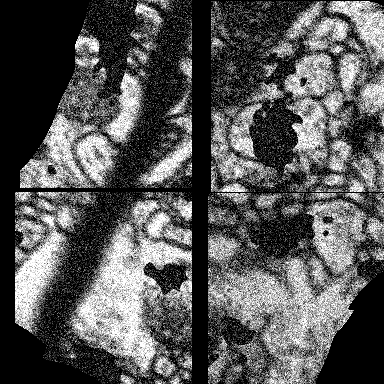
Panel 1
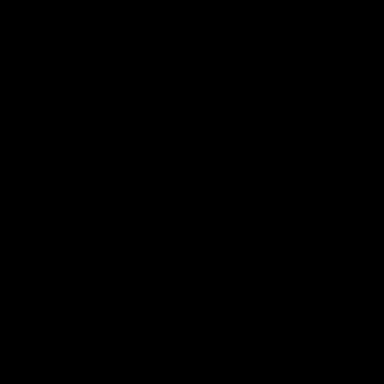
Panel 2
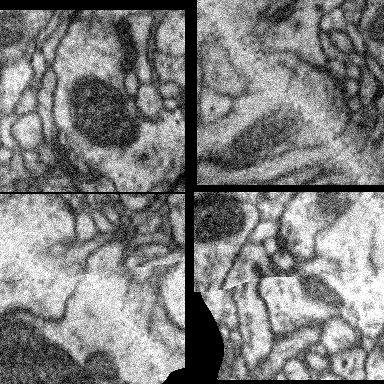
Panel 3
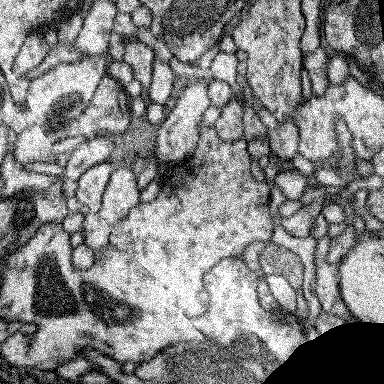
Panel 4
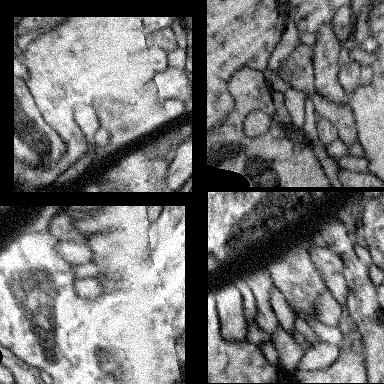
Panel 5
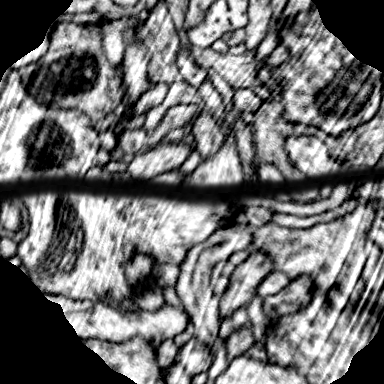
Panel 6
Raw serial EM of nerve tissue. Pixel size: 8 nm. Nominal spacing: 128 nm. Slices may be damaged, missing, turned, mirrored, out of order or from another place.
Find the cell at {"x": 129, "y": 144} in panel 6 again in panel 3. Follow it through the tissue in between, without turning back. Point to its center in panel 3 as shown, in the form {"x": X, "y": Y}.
{"x": 316, "y": 207}

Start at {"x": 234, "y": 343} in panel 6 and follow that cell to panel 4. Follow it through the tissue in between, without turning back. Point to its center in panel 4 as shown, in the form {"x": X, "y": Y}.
{"x": 346, "y": 241}

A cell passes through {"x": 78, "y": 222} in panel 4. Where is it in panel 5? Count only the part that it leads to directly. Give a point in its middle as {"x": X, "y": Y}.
{"x": 73, "y": 253}

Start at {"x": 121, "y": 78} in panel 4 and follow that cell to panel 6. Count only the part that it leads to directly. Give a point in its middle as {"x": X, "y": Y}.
{"x": 191, "y": 74}

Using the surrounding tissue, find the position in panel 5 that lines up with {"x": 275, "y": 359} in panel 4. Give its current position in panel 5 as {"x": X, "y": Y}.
{"x": 274, "y": 169}

